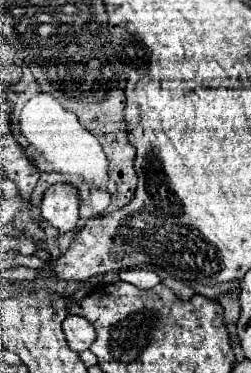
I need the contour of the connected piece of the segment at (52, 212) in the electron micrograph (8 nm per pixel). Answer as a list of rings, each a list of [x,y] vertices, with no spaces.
[[[53,184],[45,190],[41,212],[43,218],[59,232],[69,232],[79,220],[79,190],[71,184]]]

